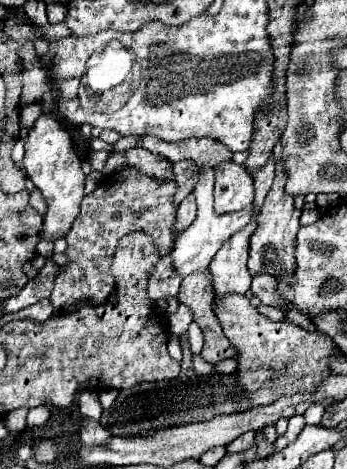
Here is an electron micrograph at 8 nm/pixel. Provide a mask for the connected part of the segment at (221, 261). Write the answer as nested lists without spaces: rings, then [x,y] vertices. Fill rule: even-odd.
[[[255,220],[229,238],[217,256],[213,258],[209,270],[213,274],[215,296],[217,300],[227,294],[245,294],[251,286],[251,274],[247,270],[247,252],[249,252],[249,236],[255,228]]]

